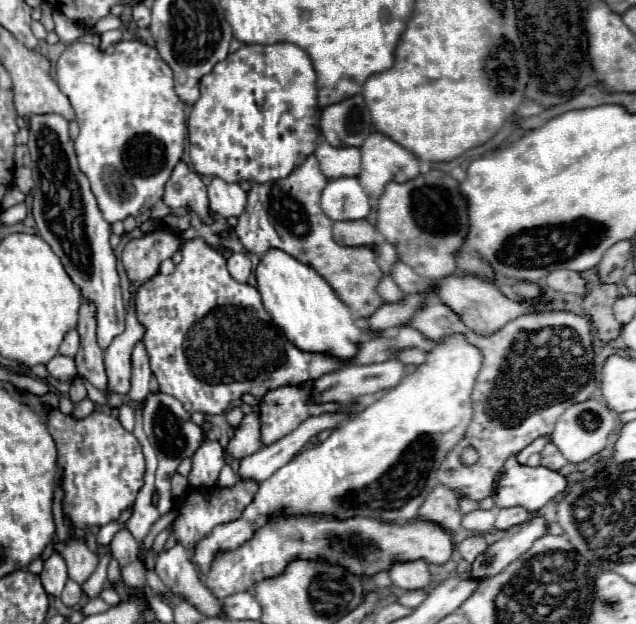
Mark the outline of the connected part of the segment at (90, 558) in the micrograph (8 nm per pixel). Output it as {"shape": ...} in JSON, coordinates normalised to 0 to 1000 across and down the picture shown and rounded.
{"shape":[[[112,867],[108,873],[86,870],[86,880],[93,880],[93,886],[99,886],[99,893],[105,899],[108,928],[121,931],[124,938],[131,938],[153,909],[156,893],[149,886],[143,886],[131,867]]]}

